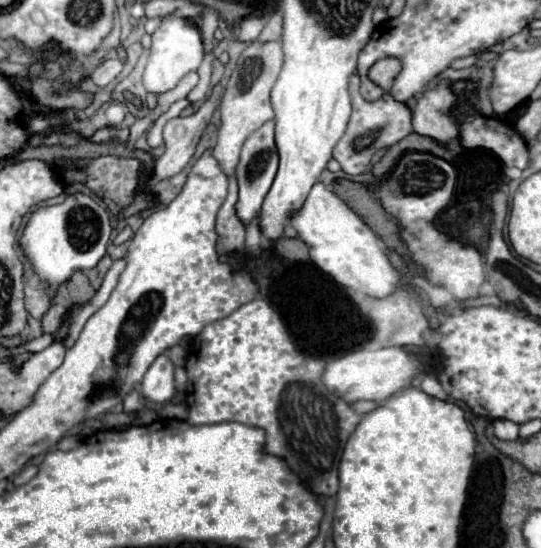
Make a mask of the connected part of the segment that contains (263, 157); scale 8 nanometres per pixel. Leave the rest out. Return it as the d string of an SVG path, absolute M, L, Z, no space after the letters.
M273 120L265 122L259 130L255 130L243 144L243 150L241 150L241 160L235 168L235 176L237 176L237 184L239 184L239 198L237 198L237 204L235 204L235 212L237 212L237 218L249 226L257 212L261 210L261 202L265 198L265 194L269 192L271 188L271 182L275 178L275 172L277 172L277 148L275 148L275 142L273 142Z

